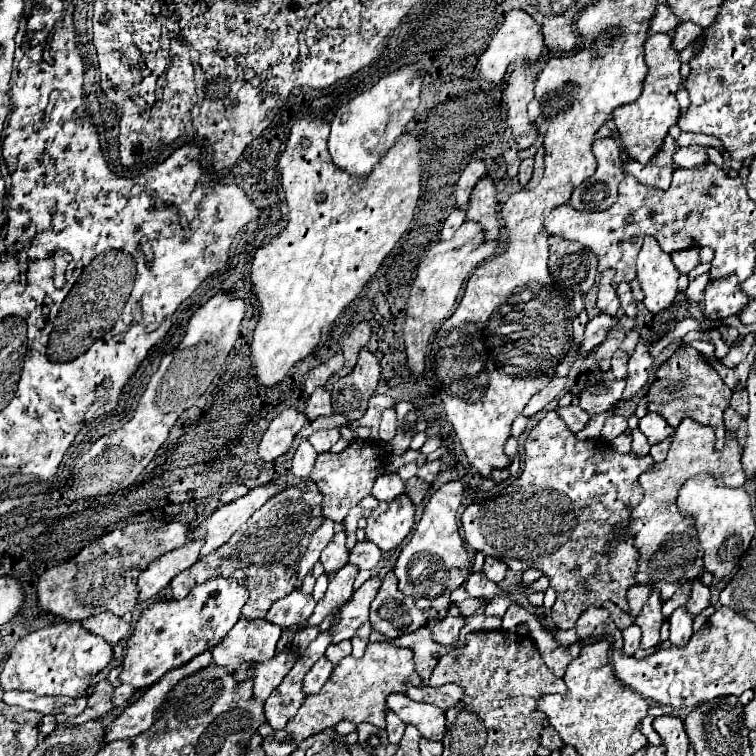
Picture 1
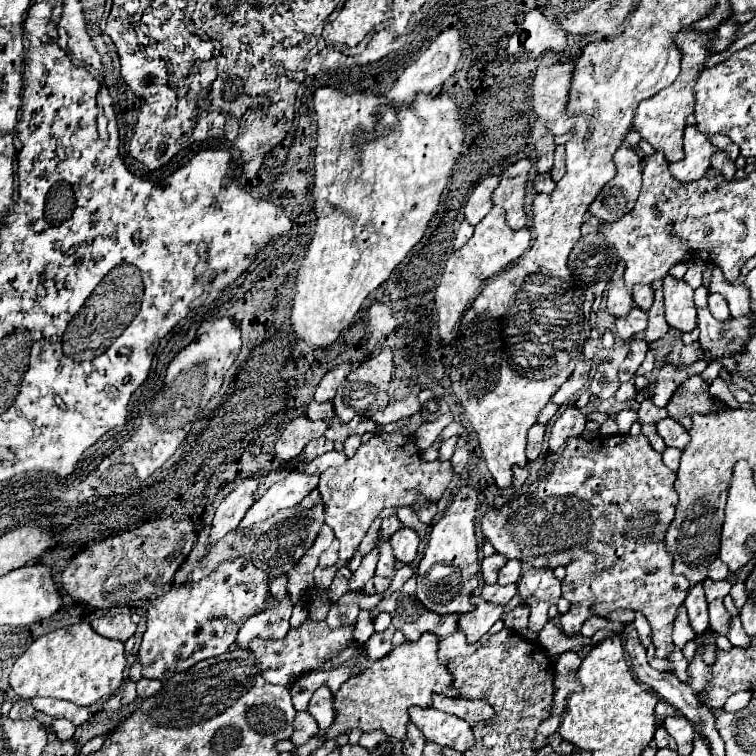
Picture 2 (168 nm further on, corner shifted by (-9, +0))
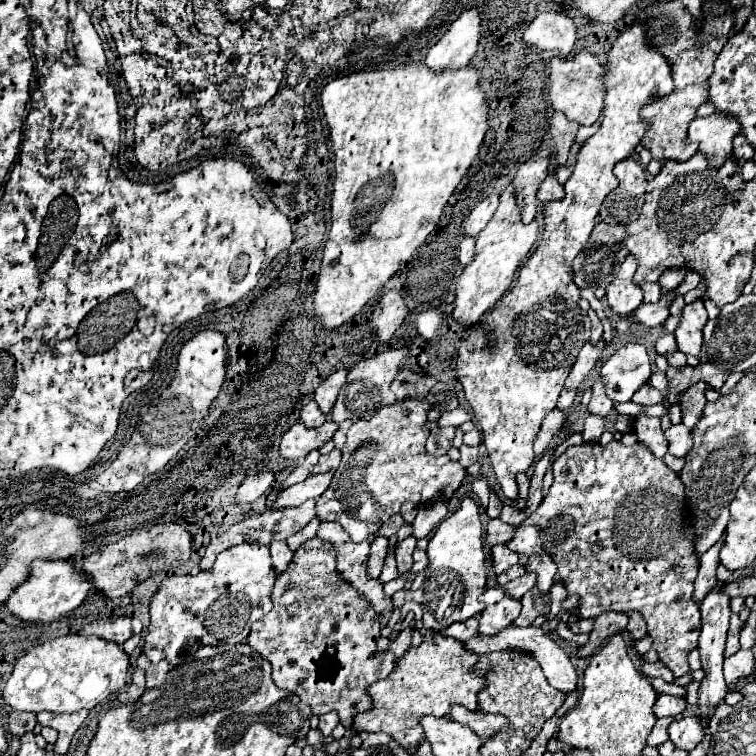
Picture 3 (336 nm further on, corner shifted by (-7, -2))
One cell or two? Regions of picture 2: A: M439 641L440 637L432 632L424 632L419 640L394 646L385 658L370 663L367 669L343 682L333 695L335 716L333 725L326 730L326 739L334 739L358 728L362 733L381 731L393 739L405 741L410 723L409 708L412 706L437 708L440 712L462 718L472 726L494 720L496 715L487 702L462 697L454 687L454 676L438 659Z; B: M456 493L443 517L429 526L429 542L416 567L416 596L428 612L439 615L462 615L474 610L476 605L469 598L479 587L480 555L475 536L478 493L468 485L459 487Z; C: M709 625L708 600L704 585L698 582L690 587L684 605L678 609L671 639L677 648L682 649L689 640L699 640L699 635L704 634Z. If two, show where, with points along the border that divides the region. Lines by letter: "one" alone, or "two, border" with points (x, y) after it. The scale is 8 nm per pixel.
A: two, border (460, 696), (452, 697), (435, 694), (431, 698), (432, 706)
B: one
C: two, border (684, 605), (689, 625), (698, 636)

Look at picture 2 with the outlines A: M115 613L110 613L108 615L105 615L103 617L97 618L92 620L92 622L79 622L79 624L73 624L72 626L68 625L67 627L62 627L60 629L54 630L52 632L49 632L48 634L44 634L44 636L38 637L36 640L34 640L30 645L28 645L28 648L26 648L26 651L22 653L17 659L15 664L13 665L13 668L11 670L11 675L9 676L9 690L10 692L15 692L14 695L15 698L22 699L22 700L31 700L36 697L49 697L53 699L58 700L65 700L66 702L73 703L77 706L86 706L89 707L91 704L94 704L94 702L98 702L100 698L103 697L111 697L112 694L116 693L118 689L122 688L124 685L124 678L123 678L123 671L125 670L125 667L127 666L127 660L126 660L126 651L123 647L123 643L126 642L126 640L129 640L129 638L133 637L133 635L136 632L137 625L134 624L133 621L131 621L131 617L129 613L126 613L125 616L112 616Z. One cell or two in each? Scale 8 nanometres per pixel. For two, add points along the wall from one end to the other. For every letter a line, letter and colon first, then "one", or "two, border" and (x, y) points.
A: two, border (90, 623), (99, 634), (123, 642)

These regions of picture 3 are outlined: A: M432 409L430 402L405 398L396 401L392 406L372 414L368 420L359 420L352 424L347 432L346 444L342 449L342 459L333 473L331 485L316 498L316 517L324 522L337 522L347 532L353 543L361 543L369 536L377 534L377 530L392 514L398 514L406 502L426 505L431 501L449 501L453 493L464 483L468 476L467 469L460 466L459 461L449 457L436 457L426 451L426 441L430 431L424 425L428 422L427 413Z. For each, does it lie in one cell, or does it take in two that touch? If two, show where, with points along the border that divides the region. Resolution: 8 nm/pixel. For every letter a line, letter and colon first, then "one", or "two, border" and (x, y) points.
A: one

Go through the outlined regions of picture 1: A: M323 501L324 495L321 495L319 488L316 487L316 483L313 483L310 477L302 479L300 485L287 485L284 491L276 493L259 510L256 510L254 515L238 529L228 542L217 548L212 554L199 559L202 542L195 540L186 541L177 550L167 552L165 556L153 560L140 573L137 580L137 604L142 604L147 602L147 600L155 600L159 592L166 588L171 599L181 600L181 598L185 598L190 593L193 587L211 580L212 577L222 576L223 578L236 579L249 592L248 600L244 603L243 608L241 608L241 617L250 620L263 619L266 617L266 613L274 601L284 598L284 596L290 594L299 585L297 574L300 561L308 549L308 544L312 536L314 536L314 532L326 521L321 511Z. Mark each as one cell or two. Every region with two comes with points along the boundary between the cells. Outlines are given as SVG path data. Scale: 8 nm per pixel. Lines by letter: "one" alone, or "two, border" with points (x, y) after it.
A: two, border (198, 558), (191, 566), (180, 571), (168, 583), (168, 588)

